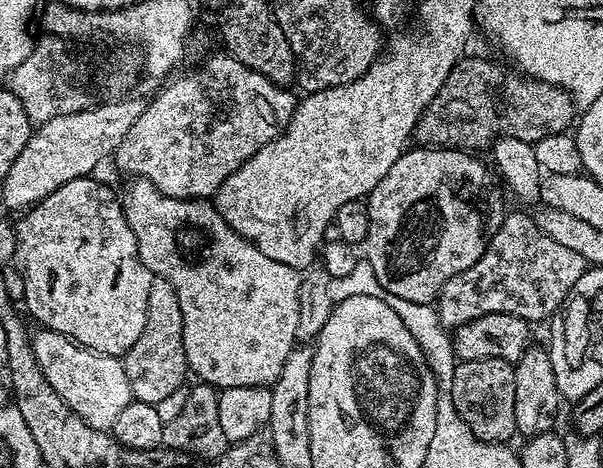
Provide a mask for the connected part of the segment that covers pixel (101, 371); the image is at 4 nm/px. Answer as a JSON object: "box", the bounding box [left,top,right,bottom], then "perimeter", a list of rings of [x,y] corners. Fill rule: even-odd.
{"box":[32,328,133,430],"perimeter":[[[42,328],[37,332],[41,333],[34,332],[32,334],[33,350],[35,351],[35,359],[39,359],[39,367],[47,379],[47,383],[51,383],[51,387],[55,387],[57,394],[88,425],[96,429],[112,430],[115,419],[119,419],[119,415],[123,412],[123,407],[127,407],[127,403],[133,401],[131,383],[127,379],[127,371],[124,364],[118,358],[109,357],[106,353],[97,353],[94,349],[86,349],[84,345],[77,344],[71,338],[63,336],[62,333],[56,333],[47,328]]]}

